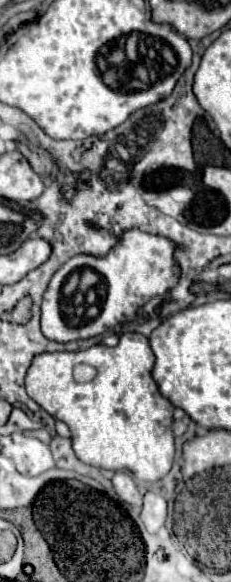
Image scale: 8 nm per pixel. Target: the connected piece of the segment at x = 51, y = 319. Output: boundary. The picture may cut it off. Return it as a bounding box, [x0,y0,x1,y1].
[41,230,177,342]

